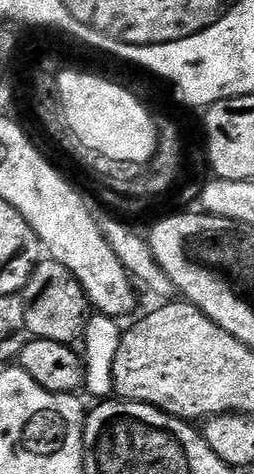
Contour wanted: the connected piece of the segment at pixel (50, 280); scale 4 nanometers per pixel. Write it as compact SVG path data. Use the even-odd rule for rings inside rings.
M47 257L35 266L31 280L21 292L25 305L25 325L28 336L74 344L82 340L83 330L87 328L89 304L87 294L82 285L56 259Z

